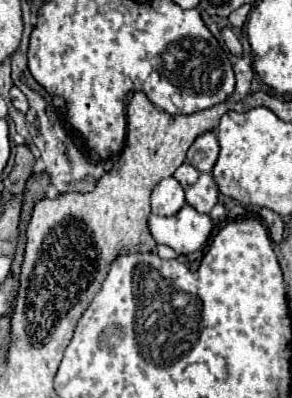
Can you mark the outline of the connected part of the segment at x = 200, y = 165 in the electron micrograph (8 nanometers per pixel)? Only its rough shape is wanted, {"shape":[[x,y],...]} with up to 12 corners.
{"shape":[[213,132],[201,134],[187,152],[199,172],[211,172],[219,156]]}

